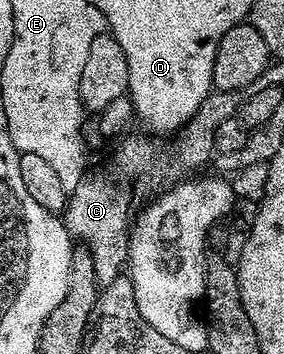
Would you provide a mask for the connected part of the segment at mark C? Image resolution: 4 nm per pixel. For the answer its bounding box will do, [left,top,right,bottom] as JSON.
[62,131,161,286]

